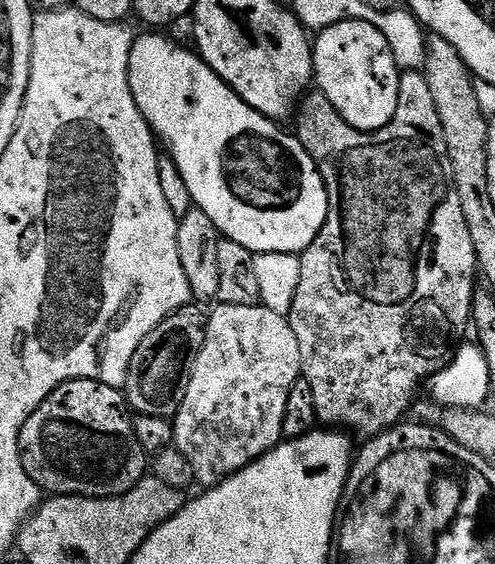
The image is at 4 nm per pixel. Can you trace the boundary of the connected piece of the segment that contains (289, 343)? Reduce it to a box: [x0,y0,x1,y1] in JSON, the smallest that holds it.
[172,304,302,488]

